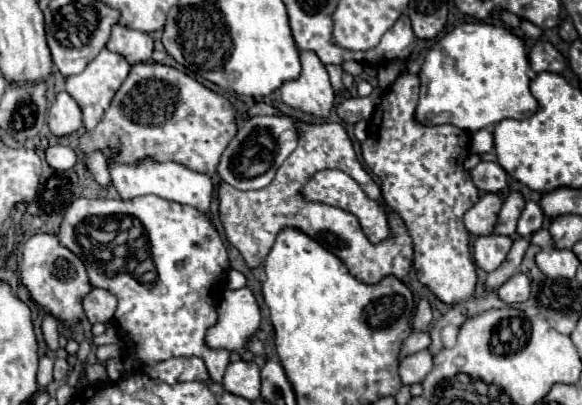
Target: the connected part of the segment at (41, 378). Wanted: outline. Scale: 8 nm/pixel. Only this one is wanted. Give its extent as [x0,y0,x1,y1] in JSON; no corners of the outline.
[38,357,54,387]

